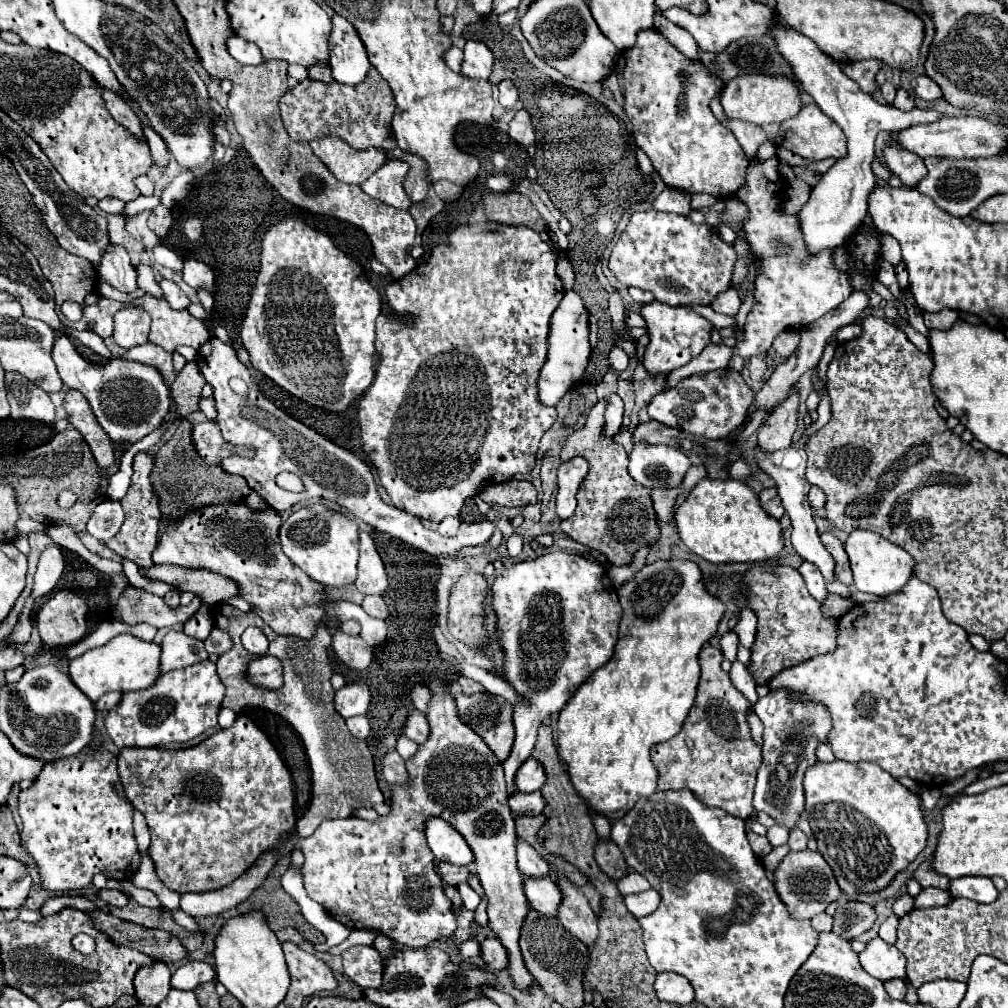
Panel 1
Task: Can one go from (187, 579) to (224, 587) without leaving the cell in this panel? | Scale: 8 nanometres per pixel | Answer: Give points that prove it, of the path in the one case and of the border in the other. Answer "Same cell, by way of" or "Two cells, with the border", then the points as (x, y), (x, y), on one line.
Same cell, by way of (206, 578)

